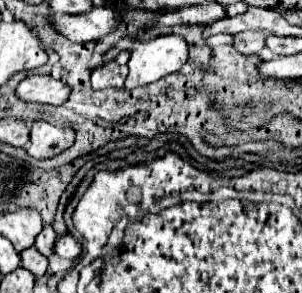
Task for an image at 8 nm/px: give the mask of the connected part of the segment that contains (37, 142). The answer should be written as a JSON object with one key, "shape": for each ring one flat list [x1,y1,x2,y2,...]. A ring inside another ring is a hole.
{"shape":[[35,121,31,125,31,137,25,145,27,153,37,159,53,157,67,147,71,147,75,141,75,129,71,127,55,127,47,121]]}

